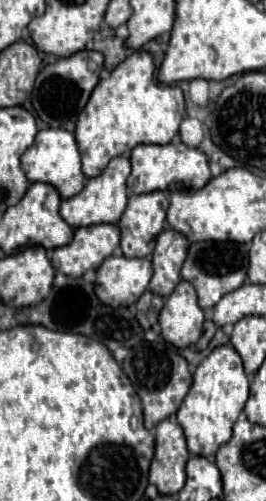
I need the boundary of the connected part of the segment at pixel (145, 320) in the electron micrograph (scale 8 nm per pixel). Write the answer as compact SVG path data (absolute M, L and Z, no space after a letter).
M144 291L142 297L136 303L136 319L140 323L142 329L152 327L158 321L158 313L160 313L160 305L164 305L164 299L160 295L154 295L152 291Z

